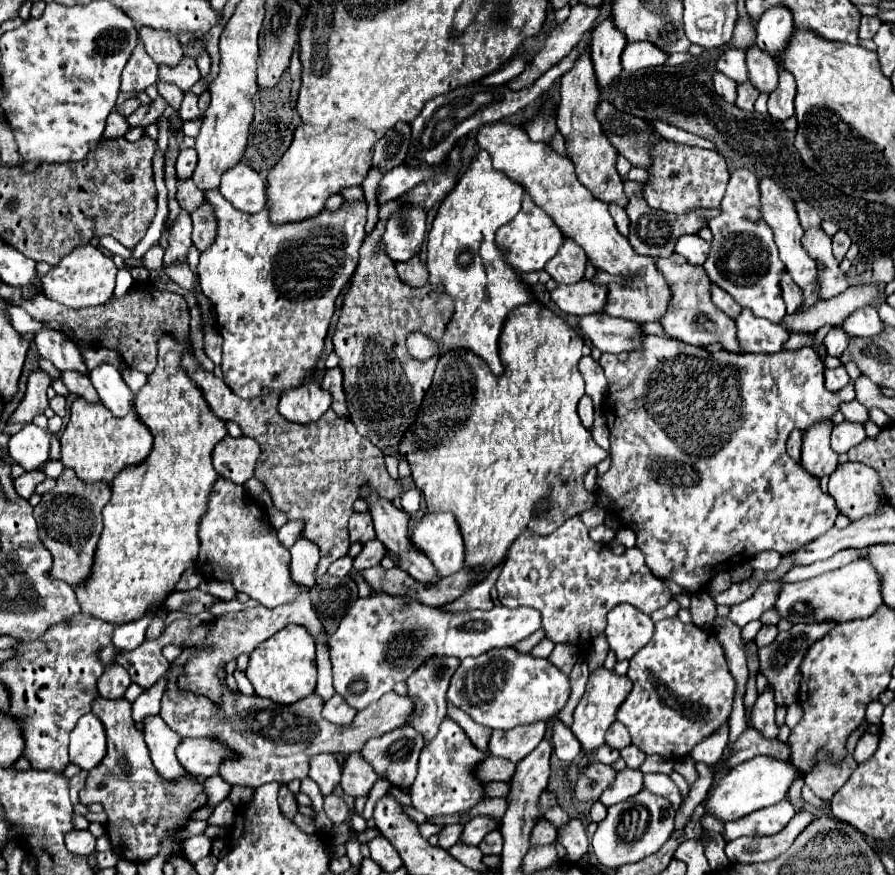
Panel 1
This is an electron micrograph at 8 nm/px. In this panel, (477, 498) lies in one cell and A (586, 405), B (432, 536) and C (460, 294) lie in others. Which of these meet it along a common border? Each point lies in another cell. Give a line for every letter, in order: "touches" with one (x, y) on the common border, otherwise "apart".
A: touches (578, 413)
B: touches (458, 530)
C: touches (498, 346)

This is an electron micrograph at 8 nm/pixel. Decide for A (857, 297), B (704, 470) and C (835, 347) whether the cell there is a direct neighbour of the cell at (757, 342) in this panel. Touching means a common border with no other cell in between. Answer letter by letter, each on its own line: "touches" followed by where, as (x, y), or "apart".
A: touches (784, 327)
B: touches (761, 352)
C: apart

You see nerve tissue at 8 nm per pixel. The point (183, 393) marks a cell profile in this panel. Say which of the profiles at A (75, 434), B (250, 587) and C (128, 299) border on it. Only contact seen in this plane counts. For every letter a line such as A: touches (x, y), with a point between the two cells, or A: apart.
A: touches (151, 446)
B: touches (200, 521)
C: touches (157, 346)

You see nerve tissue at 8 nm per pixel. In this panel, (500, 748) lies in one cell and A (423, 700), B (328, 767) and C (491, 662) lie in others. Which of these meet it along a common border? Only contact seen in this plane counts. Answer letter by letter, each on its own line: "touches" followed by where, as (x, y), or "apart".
A: apart
B: apart
C: touches (520, 725)

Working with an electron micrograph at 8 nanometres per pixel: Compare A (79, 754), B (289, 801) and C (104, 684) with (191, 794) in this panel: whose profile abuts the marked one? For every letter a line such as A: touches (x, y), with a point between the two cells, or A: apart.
A: touches (105, 739)
B: apart
C: touches (109, 698)

